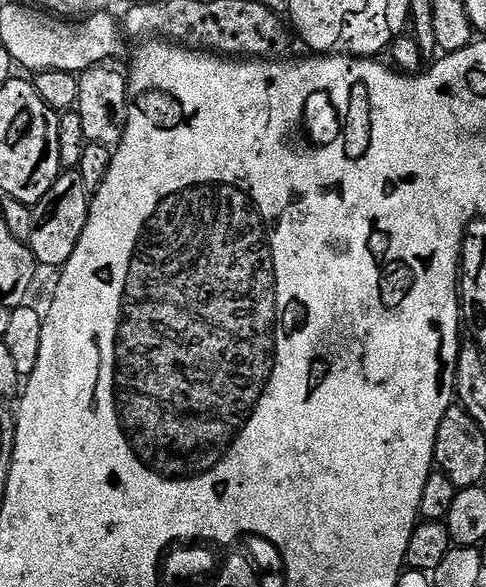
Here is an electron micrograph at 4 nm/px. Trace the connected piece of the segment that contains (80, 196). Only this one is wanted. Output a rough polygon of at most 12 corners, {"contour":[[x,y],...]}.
{"contour":[[75,169],[32,207],[27,245],[41,268],[70,261],[90,192]]}

